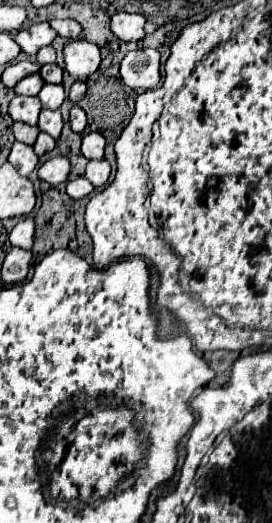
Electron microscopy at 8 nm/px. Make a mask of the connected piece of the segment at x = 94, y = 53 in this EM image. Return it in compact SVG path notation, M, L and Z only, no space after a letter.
M74 39L64 45L64 61L74 79L86 79L100 67L100 49L86 39Z

